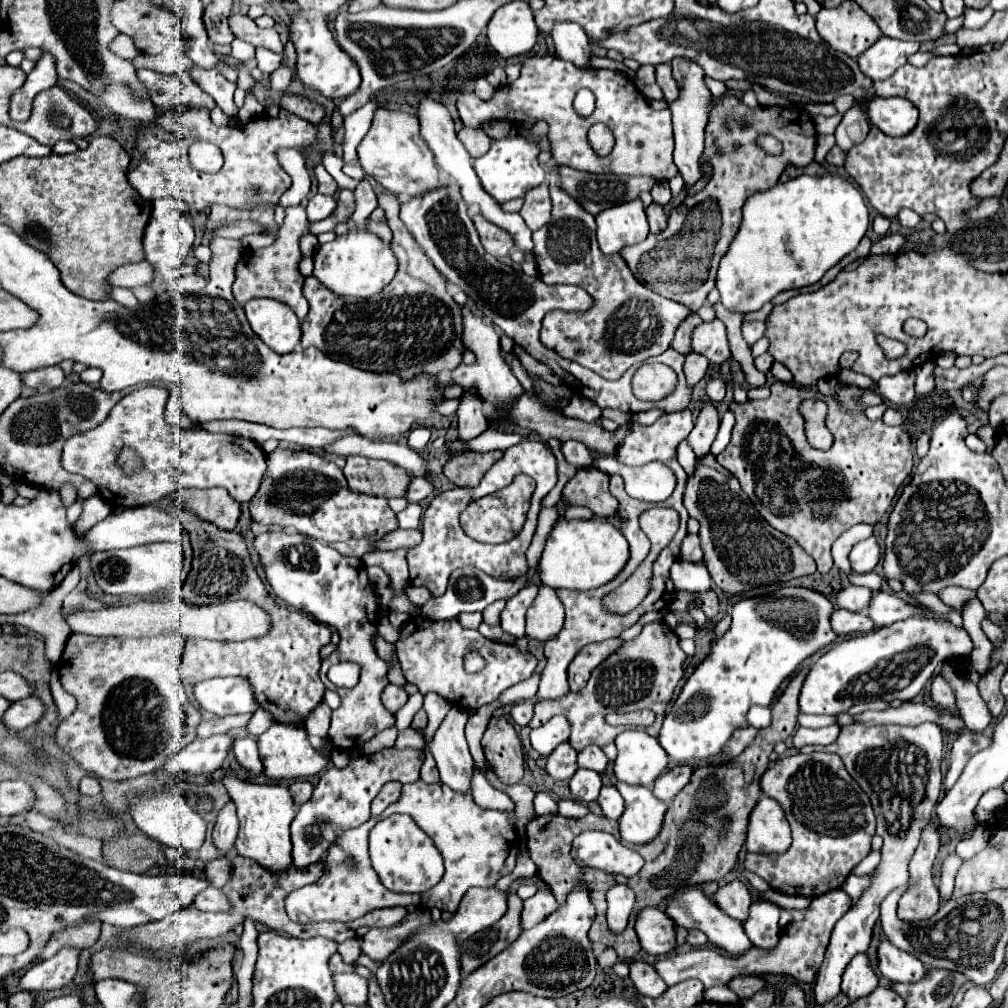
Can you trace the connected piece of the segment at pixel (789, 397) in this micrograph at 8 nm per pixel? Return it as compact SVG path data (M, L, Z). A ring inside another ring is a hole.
M775 382L775 384L771 386L771 396L769 396L767 400L749 400L749 402L745 402L745 404L737 404L737 402L733 402L733 404L729 406L729 408L735 412L735 420L737 420L737 422L735 422L735 428L733 428L733 438L731 438L729 446L727 446L727 448L725 448L725 450L723 450L723 452L717 456L717 462L719 462L723 468L727 468L727 470L729 470L733 476L737 476L737 478L739 478L743 492L749 496L749 500L753 502L753 506L757 506L759 514L761 514L761 516L763 516L763 518L765 518L765 520L767 520L767 522L769 522L769 524L771 524L775 530L779 530L779 532L783 532L783 534L791 536L791 538L793 538L793 540L795 540L795 542L797 542L797 544L799 544L799 546L801 546L801 548L803 548L803 550L805 550L809 556L813 556L813 558L815 558L815 562L817 562L817 570L819 570L821 574L827 574L827 572L831 570L831 566L833 566L833 560L831 560L831 544L833 544L833 542L835 542L835 540L837 540L837 538L839 538L839 536L841 536L841 534L847 530L847 528L851 528L853 524L859 524L859 522L877 524L877 522L883 518L883 514L889 510L889 506L891 506L891 502L893 502L893 498L895 498L895 494L897 494L899 486L901 486L901 484L903 484L903 480L905 480L905 478L911 474L911 468L913 468L913 452L911 452L911 440L909 440L909 434L907 434L903 428L891 428L891 426L887 426L887 424L883 424L883 422L879 422L879 420L877 420L877 422L871 422L871 420L869 420L869 418L863 414L863 408L859 408L859 406L857 406L857 396L859 396L859 394L863 394L863 392L865 392L865 390L861 390L861 388L857 388L857 386L853 386L853 388L837 388L837 398L839 398L839 400L835 402L835 398L831 398L831 396L823 396L823 394L821 394L821 392L817 392L815 388L799 388L799 386L793 386L793 384ZM807 398L817 398L817 400L823 400L823 402L827 404L827 418L825 418L825 420L827 420L827 428L831 430L831 434L833 434L833 438L835 438L833 446L831 446L827 452L823 452L823 450L817 450L817 448L811 448L811 446L809 446L809 442L807 442L807 438L805 438L805 418L803 418L803 414L799 412L799 406L801 406L801 402L803 402L803 400L807 400ZM839 402L845 406L845 410L841 410L841 408L839 408ZM781 494L783 494L783 500L785 500L785 504L787 504L787 512L783 512L781 508L779 508L779 512L775 512L775 496L777 496L777 498L781 498Z

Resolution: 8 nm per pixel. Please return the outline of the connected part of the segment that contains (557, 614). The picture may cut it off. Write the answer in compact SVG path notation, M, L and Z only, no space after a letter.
M539 586L535 602L527 610L527 636L535 640L553 638L563 626L563 606L555 590Z

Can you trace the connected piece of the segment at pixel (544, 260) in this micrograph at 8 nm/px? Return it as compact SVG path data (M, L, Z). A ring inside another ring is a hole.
M551 166L549 172L549 190L553 200L551 222L533 232L533 254L539 264L541 280L547 284L575 284L589 292L593 298L589 324L573 324L571 360L595 370L607 380L617 380L633 364L641 364L647 358L665 352L675 338L675 330L691 314L691 310L679 302L661 298L653 290L639 284L619 254L605 256L599 250L595 238L595 216L581 208L575 198L565 194L561 186L557 186L557 166ZM641 310L647 310L649 318L641 318ZM611 316L615 316L615 320L611 320ZM617 344L639 346L639 350L617 350Z

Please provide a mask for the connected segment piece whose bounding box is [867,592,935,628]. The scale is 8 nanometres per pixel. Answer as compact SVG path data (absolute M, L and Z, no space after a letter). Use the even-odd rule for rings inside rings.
M879 592L873 596L869 608L867 608L871 620L875 622L877 628L881 626L889 626L897 620L905 620L911 616L927 616L927 614L935 614L933 610L927 608L919 608L919 606L911 606L907 602L903 602L897 594L891 592Z

